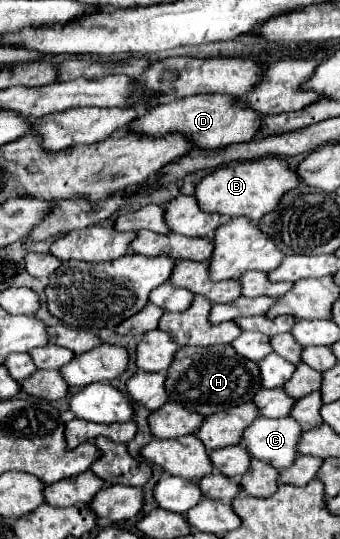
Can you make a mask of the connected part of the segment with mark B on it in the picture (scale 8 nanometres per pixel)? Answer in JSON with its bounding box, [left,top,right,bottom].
[195,156,301,224]

